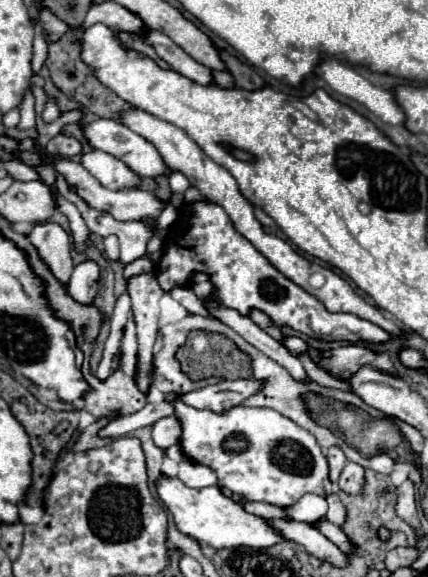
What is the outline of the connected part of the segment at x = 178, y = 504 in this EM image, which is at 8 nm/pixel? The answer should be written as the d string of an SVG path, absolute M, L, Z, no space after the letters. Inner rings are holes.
M160 476L156 480L156 492L162 504L170 510L174 516L174 522L180 532L192 536L200 544L214 546L216 550L222 548L236 548L236 546L252 546L252 548L264 548L274 546L276 542L284 542L280 534L276 534L264 518L248 514L242 510L240 504L220 494L218 488L188 488L184 482L180 482L176 476Z

